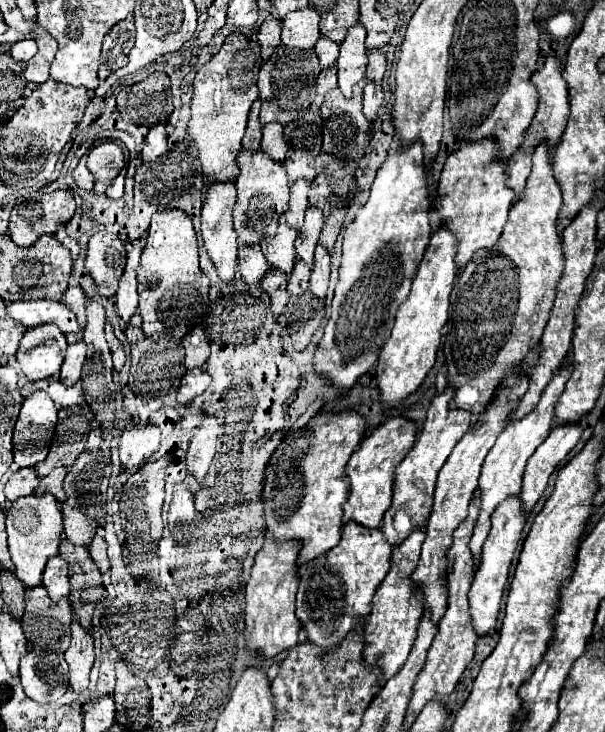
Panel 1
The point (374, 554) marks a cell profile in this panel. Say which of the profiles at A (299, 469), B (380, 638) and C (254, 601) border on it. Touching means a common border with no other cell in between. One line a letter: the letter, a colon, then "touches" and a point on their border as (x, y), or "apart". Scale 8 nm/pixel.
A: touches (328, 549)
B: touches (379, 584)
C: touches (295, 599)

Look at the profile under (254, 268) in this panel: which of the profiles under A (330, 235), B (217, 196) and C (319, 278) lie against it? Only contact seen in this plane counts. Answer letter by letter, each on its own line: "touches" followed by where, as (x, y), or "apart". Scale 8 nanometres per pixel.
A: apart
B: touches (237, 259)
C: apart

